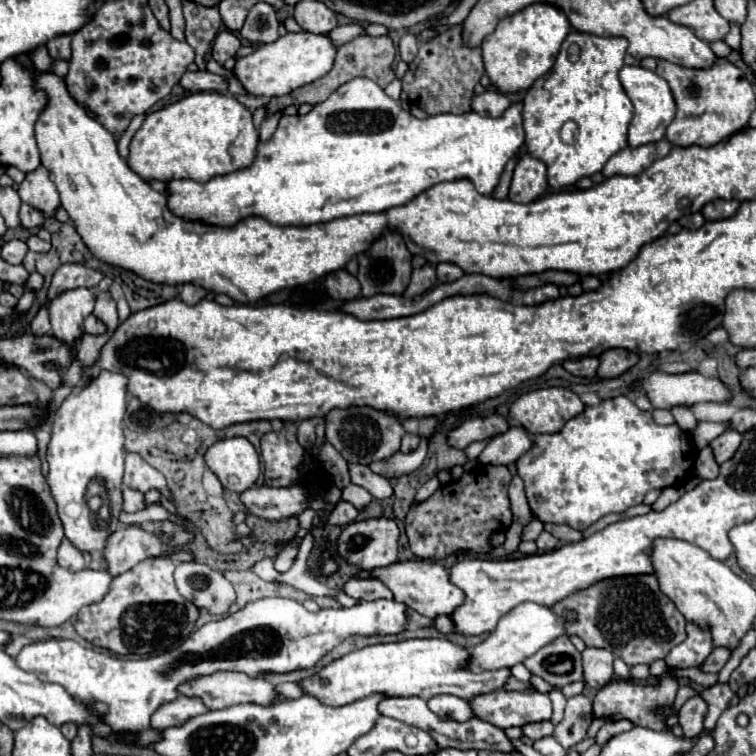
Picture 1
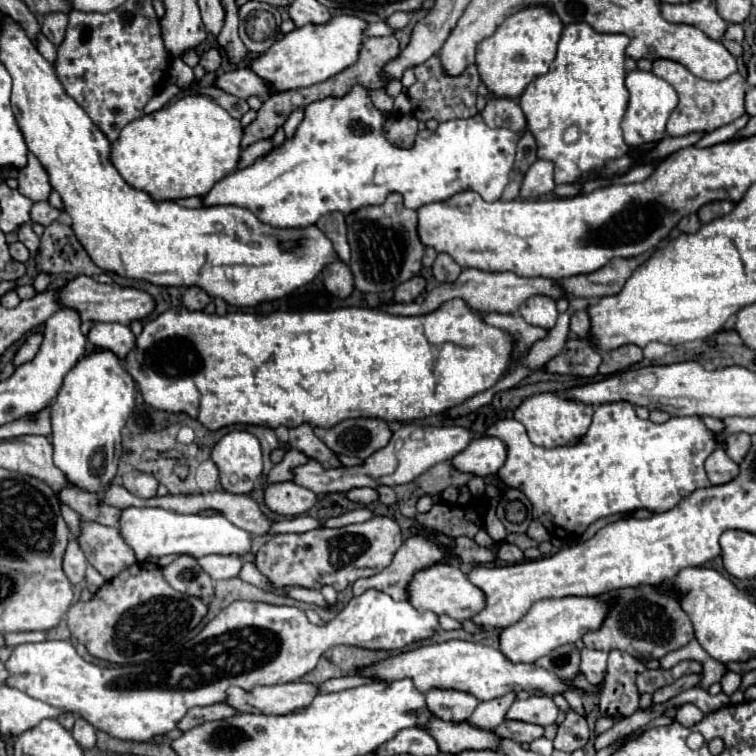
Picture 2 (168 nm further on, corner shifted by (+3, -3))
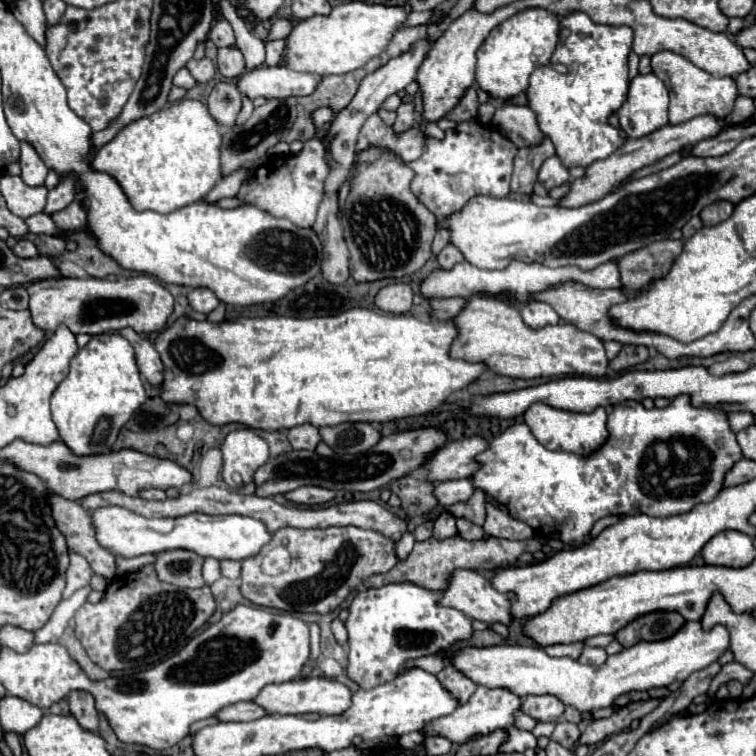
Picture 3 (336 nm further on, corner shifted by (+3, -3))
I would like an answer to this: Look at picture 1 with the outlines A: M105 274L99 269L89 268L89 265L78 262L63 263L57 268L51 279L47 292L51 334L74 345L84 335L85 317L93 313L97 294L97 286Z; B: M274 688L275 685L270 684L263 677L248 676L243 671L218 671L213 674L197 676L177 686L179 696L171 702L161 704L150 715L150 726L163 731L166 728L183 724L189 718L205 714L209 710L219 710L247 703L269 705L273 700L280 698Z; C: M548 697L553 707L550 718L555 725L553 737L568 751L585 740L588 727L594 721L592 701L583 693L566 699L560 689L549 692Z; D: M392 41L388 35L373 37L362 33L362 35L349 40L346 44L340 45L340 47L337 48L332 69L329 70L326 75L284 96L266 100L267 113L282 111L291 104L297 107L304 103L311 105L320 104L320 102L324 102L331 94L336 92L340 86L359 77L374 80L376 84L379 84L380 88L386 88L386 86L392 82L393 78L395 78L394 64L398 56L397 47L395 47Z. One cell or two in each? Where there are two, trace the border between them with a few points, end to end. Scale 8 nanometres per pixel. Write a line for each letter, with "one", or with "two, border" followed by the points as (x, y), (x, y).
A: two, border (96, 290), (84, 286), (73, 287), (65, 289), (49, 299)
B: two, border (179, 695), (183, 694), (188, 697), (198, 698), (208, 710)
C: two, border (567, 699), (563, 715), (555, 725)
D: one

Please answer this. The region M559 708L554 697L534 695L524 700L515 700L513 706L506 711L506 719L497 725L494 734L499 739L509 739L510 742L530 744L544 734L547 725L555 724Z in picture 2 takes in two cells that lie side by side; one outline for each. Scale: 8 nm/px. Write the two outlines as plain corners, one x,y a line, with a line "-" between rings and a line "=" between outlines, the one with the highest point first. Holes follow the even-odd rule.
534,695
524,700
515,700
513,706
506,711
506,719
513,719
516,721
525,721
525,723
534,723
534,725
541,725
541,727
547,727
547,725
555,724
559,715
559,708
554,701
554,697
548,697
548,695
=
505,719
503,723
495,727
494,734
497,734
502,740
509,739
514,743
530,744
533,739
543,736
544,727
534,725
534,723
525,723
525,721

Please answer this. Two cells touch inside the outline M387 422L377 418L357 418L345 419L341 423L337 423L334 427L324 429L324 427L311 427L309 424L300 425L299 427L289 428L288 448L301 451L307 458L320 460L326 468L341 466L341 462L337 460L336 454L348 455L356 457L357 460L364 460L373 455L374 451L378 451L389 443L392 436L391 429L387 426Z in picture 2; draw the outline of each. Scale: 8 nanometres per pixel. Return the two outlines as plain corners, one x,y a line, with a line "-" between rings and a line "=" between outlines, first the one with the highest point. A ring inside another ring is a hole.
377,418
345,419
327,429
316,427
314,432
334,454
362,461
389,443
392,432
387,425
=
309,424
289,428
288,448
301,451
307,458
320,460
326,468
341,466
336,454
316,437
314,427

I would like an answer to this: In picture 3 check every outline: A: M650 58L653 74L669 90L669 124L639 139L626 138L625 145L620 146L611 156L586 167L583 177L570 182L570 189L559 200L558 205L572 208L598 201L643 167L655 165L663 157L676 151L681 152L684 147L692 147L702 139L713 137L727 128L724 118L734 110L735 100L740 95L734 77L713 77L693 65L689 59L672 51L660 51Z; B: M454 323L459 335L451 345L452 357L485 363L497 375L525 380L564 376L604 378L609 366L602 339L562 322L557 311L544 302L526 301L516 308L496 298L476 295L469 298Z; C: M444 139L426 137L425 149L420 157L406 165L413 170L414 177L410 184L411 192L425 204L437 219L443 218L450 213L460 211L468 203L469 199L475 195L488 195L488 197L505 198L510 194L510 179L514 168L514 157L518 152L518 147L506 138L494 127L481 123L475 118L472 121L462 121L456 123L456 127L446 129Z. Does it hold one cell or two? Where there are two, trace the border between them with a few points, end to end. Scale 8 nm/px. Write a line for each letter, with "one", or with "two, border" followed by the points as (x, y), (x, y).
A: two, border (723, 119), (712, 114), (699, 114), (679, 124), (669, 124)
B: two, border (520, 308), (522, 320), (532, 328), (562, 322)
C: one

